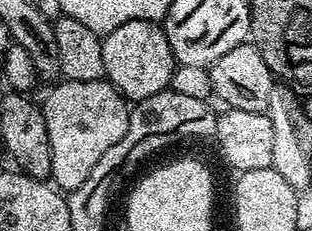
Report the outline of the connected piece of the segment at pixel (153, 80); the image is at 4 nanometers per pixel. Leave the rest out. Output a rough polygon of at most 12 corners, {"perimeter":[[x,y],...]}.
{"perimeter":[[127,21],[102,38],[105,79],[126,100],[168,88],[164,26]]}

